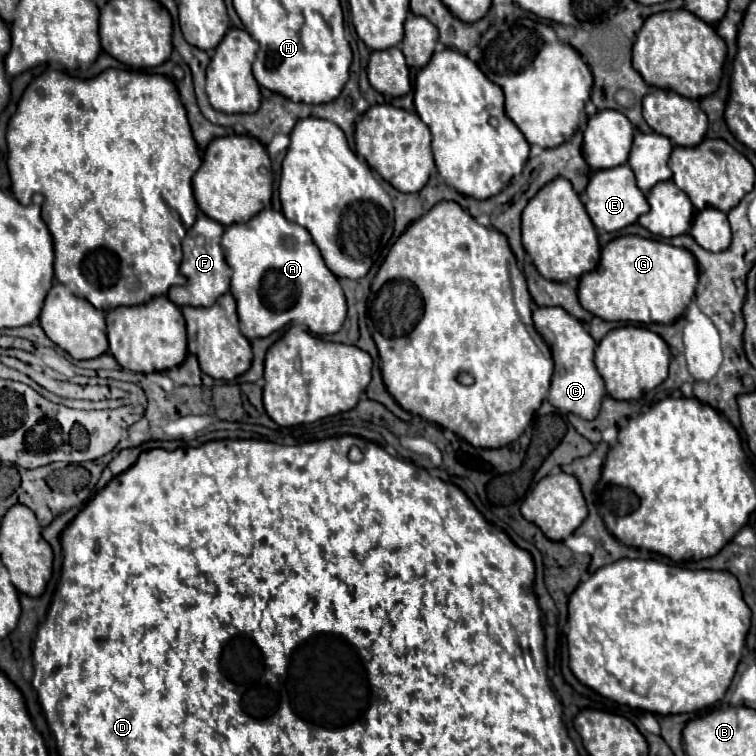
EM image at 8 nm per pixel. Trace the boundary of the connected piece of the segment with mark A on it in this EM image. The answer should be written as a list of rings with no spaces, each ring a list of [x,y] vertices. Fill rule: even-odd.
[[[261,210],[253,220],[245,224],[231,224],[225,228],[223,234],[223,248],[227,264],[233,268],[231,276],[231,292],[237,300],[237,314],[239,314],[239,328],[245,338],[263,338],[271,332],[287,326],[299,324],[309,328],[313,334],[333,334],[341,328],[347,316],[347,304],[339,280],[331,274],[325,266],[319,248],[311,240],[309,232],[289,220],[281,212],[275,210]],[[291,236],[295,240],[295,248],[285,248],[283,238]]]

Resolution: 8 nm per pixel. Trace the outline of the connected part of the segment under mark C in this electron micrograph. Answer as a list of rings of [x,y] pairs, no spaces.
[[[561,306],[535,308],[533,322],[537,332],[543,336],[543,340],[551,348],[553,360],[555,360],[555,372],[549,388],[549,402],[561,412],[571,412],[583,420],[593,420],[605,396],[605,380],[601,378],[601,374],[595,370],[595,364],[593,364],[595,340],[585,330],[581,320],[565,312]]]

